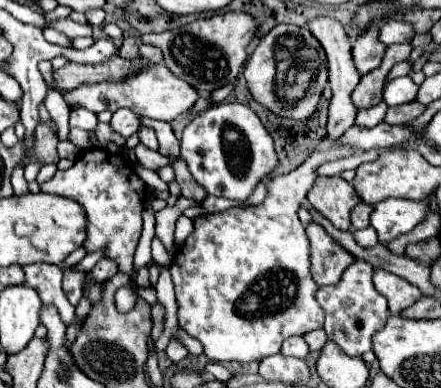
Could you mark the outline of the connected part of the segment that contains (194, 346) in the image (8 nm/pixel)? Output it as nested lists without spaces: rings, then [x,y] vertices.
[[[179,329],[174,337],[179,339],[179,341],[187,348],[190,354],[200,355],[203,353],[202,344],[197,339],[190,337],[183,329]]]

